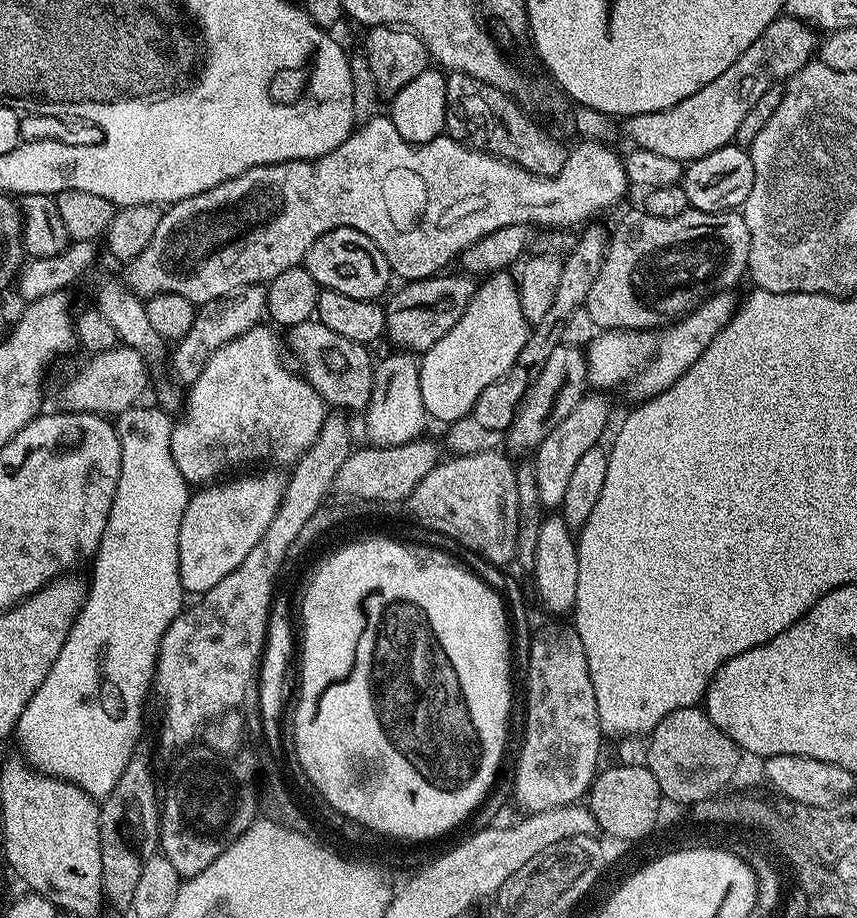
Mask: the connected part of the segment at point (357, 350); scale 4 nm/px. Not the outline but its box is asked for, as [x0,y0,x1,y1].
[286,318,374,414]

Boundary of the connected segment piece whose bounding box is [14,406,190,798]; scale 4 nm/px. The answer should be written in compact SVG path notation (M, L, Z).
M137 406L128 408L122 415L115 417L116 433L122 450L122 466L118 474L118 486L114 490L114 502L110 506L110 518L106 522L106 530L102 534L102 542L98 546L92 568L92 584L87 585L84 598L84 609L72 621L72 629L62 646L58 650L58 658L54 658L54 666L50 666L50 674L42 682L42 686L30 698L26 710L22 710L22 718L16 724L15 739L20 739L19 751L23 759L27 760L37 772L45 772L47 776L57 776L59 780L68 780L76 784L86 794L97 798L105 798L114 790L122 770L126 769L127 763L137 751L136 739L140 736L140 719L144 716L144 699L149 699L154 688L154 677L156 674L156 655L160 649L162 634L170 626L170 622L185 607L184 599L186 593L180 585L180 567L178 566L178 526L182 522L182 514L188 505L190 486L182 478L178 466L174 466L174 458L170 454L170 434L172 433L173 417L159 406L144 408Z

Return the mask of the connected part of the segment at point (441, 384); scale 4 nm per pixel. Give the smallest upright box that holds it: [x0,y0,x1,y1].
[419,271,530,426]

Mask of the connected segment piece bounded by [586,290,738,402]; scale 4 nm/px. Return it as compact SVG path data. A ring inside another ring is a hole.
M732 290L716 292L708 297L683 320L663 328L654 328L647 332L638 330L600 330L586 345L586 359L588 361L588 382L593 389L608 390L604 388L616 388L619 384L628 384L628 396L632 402L643 402L662 394L698 358L702 358L702 350L710 346L710 342L732 320L738 307L737 293Z

